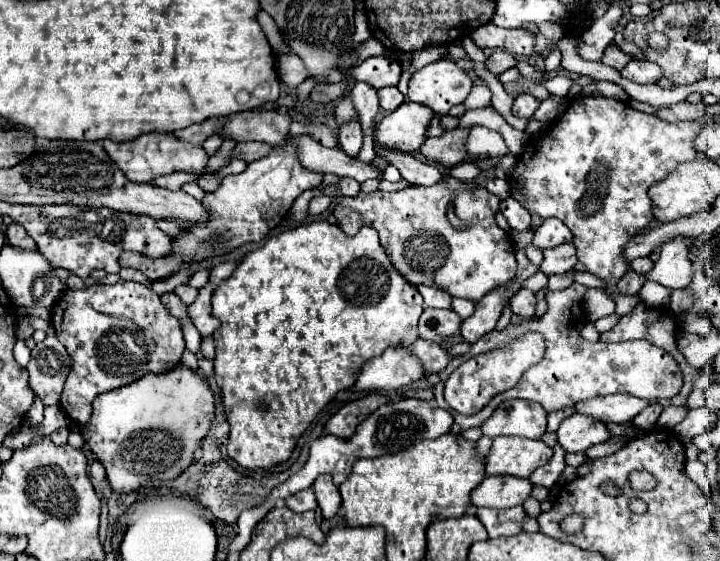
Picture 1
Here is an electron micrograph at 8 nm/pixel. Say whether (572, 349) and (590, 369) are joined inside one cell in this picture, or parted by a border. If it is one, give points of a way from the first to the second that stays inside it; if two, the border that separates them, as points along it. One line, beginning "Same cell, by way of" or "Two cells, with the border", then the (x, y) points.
Same cell, by way of (570, 358)

